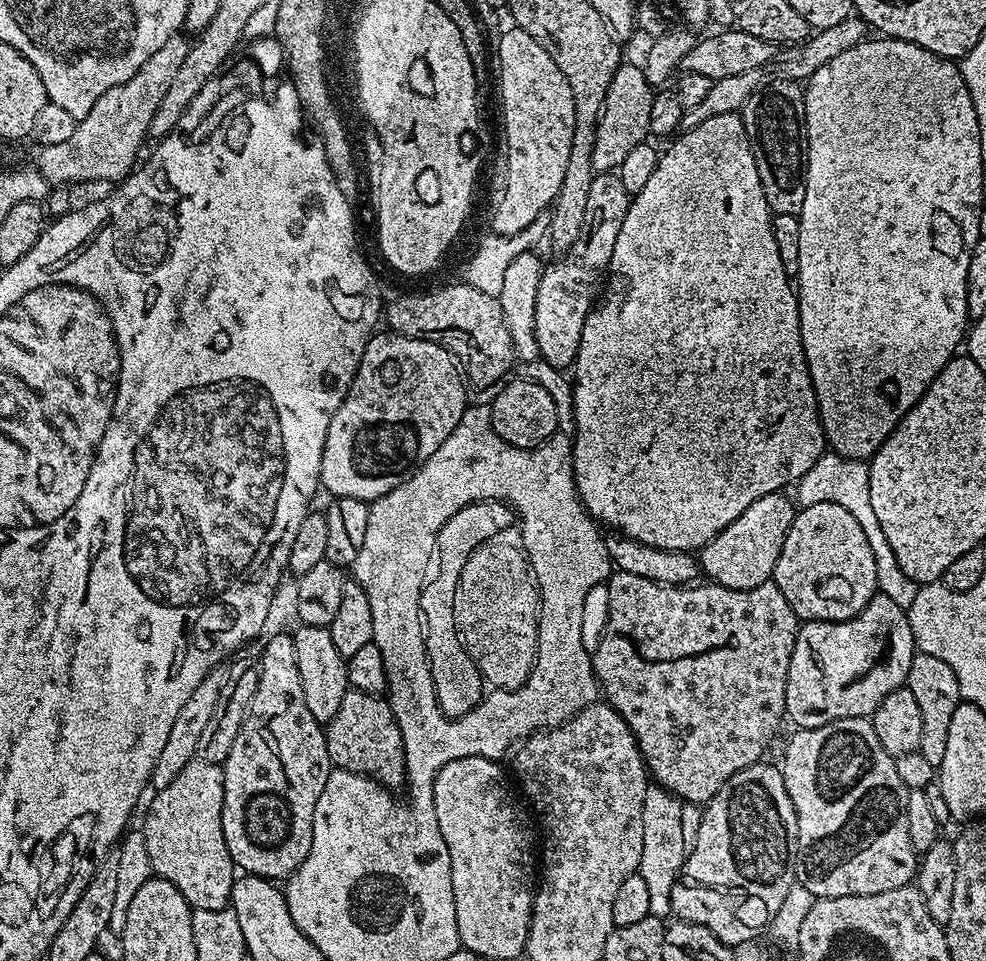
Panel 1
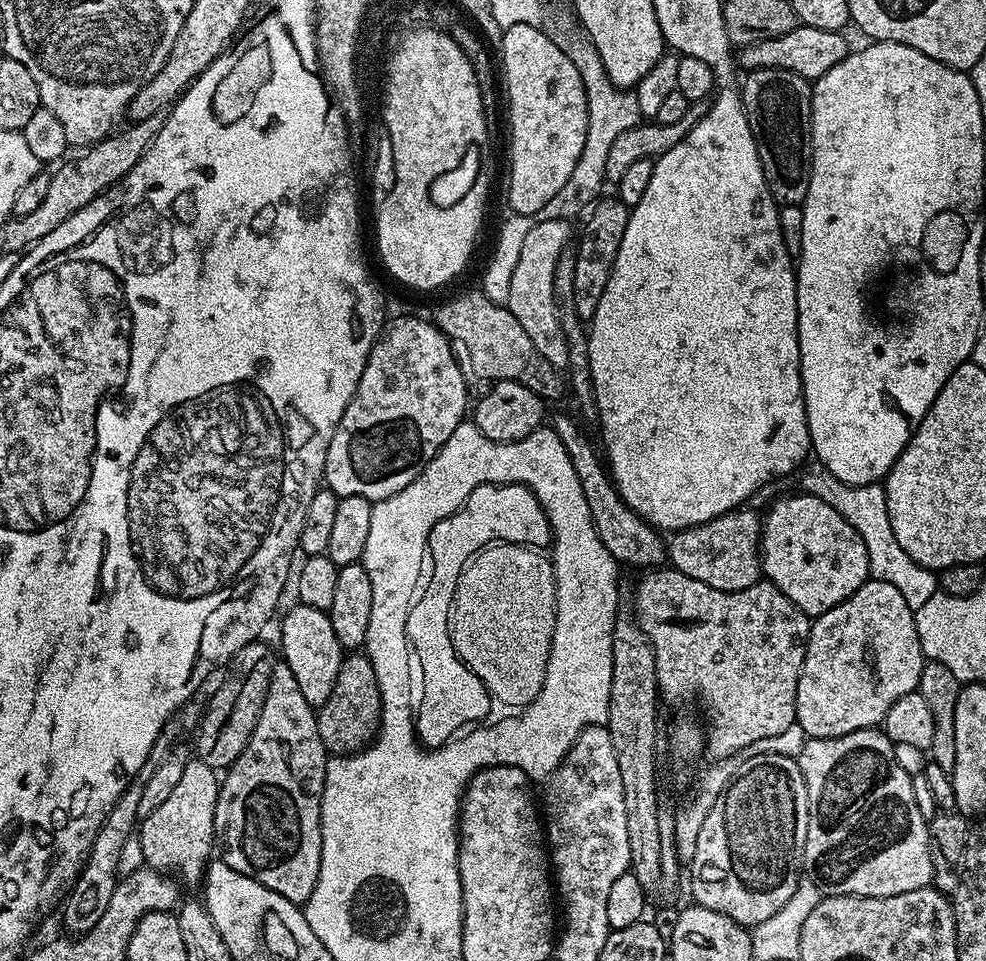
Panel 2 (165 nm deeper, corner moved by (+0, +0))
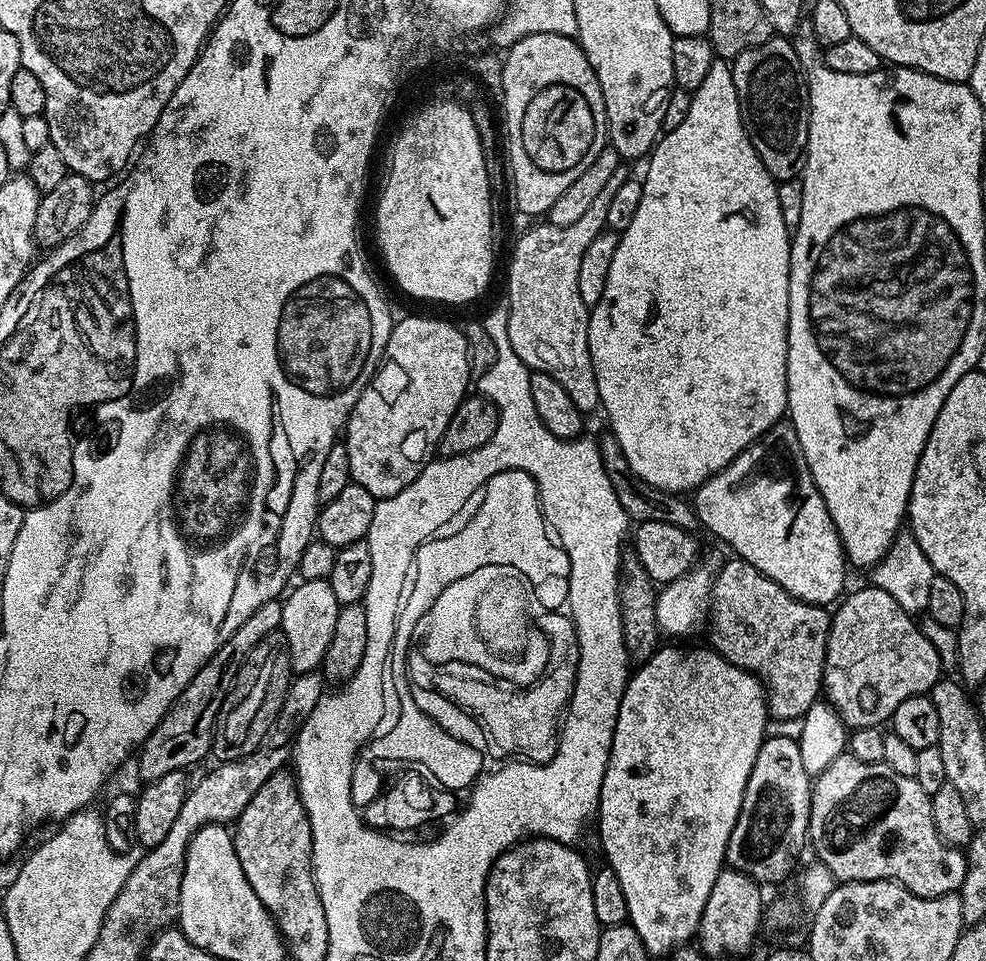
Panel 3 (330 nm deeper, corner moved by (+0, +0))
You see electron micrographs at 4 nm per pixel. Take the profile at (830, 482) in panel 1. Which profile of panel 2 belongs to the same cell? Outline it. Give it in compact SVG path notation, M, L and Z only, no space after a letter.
M823 470L808 472L804 476L803 491L810 496L816 496L822 502L830 505L835 512L842 514L842 518L862 538L862 542L868 551L868 566L871 575L878 580L890 582L902 598L906 598L906 606L912 609L926 606L930 598L937 595L938 576L935 571L923 568L902 546L898 546L898 538L894 538L894 530L890 526L890 514L886 506L883 487L875 484L844 484L841 480L835 480Z

